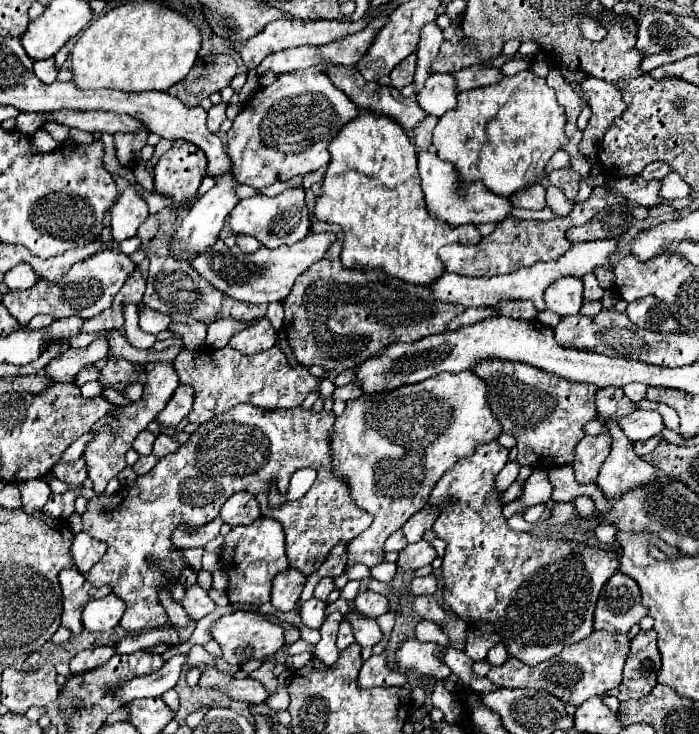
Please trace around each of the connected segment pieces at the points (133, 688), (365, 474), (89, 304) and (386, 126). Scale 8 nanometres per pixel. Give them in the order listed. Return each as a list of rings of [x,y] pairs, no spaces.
[[[174,655],[156,673],[126,681],[126,685],[122,685],[122,689],[116,691],[116,695],[124,703],[132,699],[140,699],[140,697],[160,697],[164,691],[176,685],[182,665],[184,665],[184,655]]]
[[[470,371],[440,373],[416,385],[404,385],[392,393],[350,401],[346,405],[346,413],[336,419],[332,429],[330,445],[334,453],[334,467],[336,473],[342,473],[342,477],[350,481],[350,495],[374,517],[374,523],[348,543],[348,567],[356,563],[364,563],[368,567],[378,565],[384,555],[382,547],[386,537],[402,529],[402,525],[426,505],[436,481],[452,469],[458,459],[472,455],[480,443],[496,441],[500,433],[502,425],[488,403],[488,387],[476,373]]]
[[[98,251],[86,261],[78,261],[70,267],[70,271],[60,279],[60,281],[48,281],[48,279],[38,279],[34,287],[30,289],[10,289],[8,293],[2,295],[2,305],[16,317],[20,325],[28,325],[34,315],[46,313],[52,315],[54,319],[64,319],[64,317],[94,317],[106,309],[110,309],[114,295],[120,291],[124,285],[126,277],[134,271],[134,263],[130,261],[128,255],[124,253],[114,253],[114,251]]]
[[[362,111],[342,133],[328,145],[330,163],[322,183],[322,197],[316,201],[316,217],[320,221],[338,223],[344,233],[344,249],[342,249],[342,265],[350,269],[380,269],[388,277],[402,279],[412,285],[432,285],[442,273],[442,261],[438,259],[438,249],[448,243],[472,245],[480,243],[482,235],[476,225],[460,225],[450,227],[448,223],[430,215],[424,191],[420,187],[420,175],[416,167],[416,149],[410,143],[406,131],[392,119],[384,115],[374,115],[370,111]]]

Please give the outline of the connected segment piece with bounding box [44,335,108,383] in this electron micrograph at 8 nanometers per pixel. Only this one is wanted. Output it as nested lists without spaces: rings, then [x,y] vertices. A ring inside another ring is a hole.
[[[100,335],[96,341],[92,341],[88,347],[80,347],[80,349],[74,349],[70,347],[62,357],[50,361],[44,371],[46,371],[46,377],[54,383],[58,381],[72,381],[74,375],[88,363],[96,363],[100,359],[104,359],[108,353],[108,339],[104,335]]]

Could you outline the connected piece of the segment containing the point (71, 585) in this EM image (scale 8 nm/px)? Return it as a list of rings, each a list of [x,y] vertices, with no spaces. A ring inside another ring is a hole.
[[[70,567],[60,573],[60,587],[62,587],[62,597],[64,597],[64,613],[62,613],[62,627],[68,629],[74,637],[82,633],[82,619],[80,611],[84,605],[92,599],[100,599],[110,593],[106,587],[92,587],[78,569]]]

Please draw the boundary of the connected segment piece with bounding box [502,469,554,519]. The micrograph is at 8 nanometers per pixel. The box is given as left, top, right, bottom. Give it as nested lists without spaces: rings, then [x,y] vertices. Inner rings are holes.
[[[534,469],[532,475],[526,479],[524,491],[520,497],[516,497],[512,503],[502,507],[502,513],[508,517],[516,515],[516,513],[524,513],[528,507],[534,505],[546,505],[552,499],[554,493],[554,485],[548,479],[548,473],[544,469]]]

